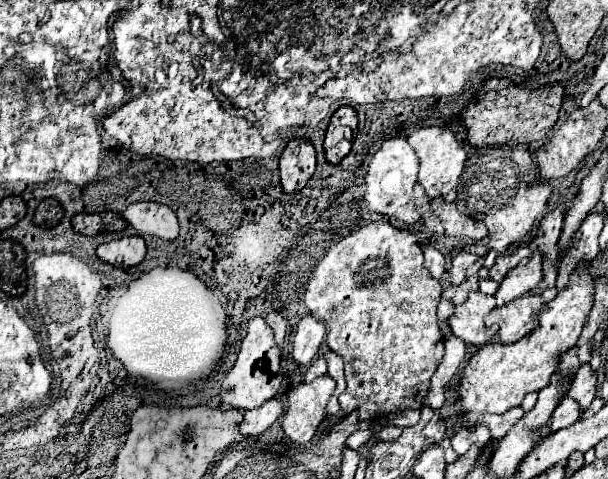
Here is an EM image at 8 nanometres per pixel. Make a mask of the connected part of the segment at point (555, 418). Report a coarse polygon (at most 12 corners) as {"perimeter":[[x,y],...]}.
{"perimeter":[[565,396],[551,414],[549,430],[569,428],[581,416],[579,404]]}

